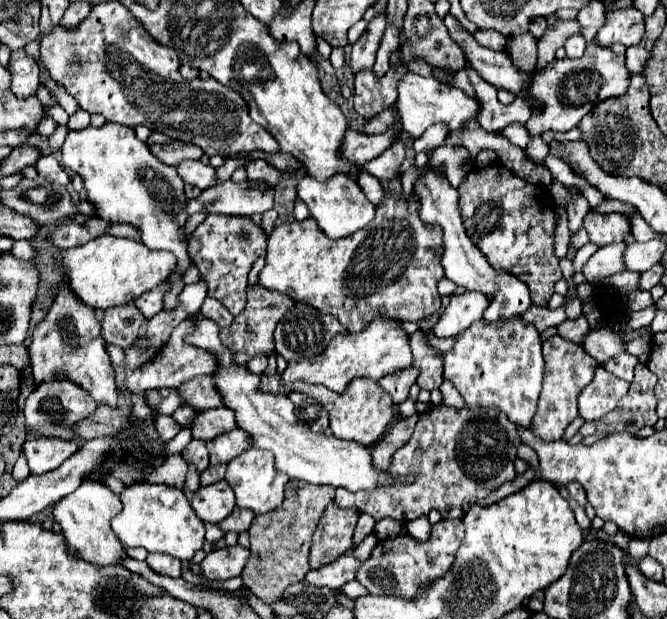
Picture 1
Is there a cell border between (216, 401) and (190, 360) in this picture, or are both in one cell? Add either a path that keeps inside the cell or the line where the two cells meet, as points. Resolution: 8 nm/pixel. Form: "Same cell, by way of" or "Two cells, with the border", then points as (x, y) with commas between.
Two cells, with the border (177, 388), (181, 386), (181, 384), (186, 384), (189, 380), (192, 380), (197, 376), (207, 374), (215, 375)

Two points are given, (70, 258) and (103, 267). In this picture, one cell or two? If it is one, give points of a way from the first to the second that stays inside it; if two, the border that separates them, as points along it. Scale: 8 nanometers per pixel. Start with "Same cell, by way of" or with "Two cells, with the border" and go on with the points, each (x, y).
Same cell, by way of (86, 267)

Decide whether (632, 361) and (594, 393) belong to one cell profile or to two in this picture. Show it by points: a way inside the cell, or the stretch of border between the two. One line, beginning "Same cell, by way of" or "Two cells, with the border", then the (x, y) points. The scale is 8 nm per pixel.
Two cells, with the border (604, 365), (604, 367), (609, 372), (611, 372), (612, 375), (615, 375), (617, 376), (617, 378), (620, 378), (621, 380), (626, 380), (630, 383)

